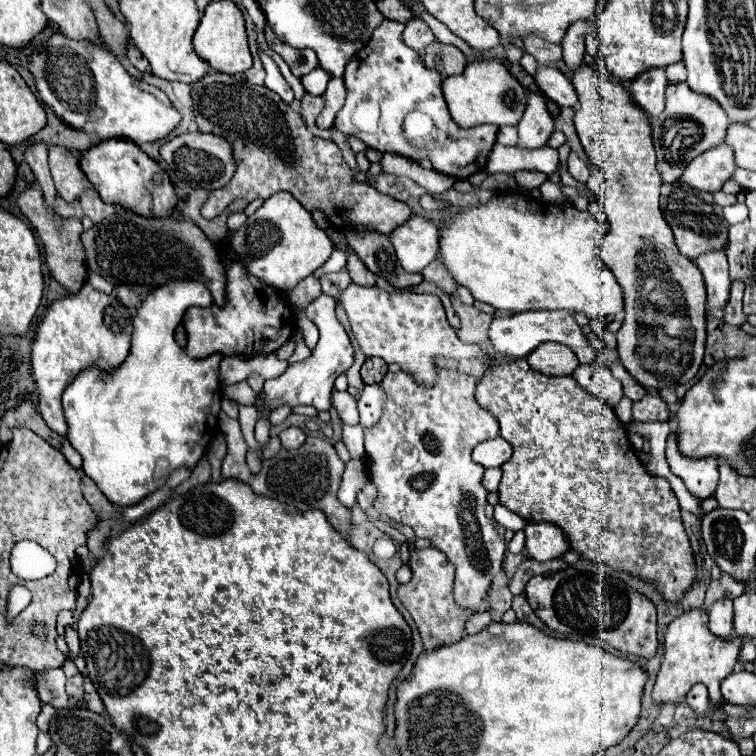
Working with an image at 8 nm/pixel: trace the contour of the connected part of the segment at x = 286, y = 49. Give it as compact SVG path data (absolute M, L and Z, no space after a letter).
M270 27L264 29L264 35L266 35L266 43L270 45L270 49L276 51L290 65L290 69L296 77L304 77L306 73L310 73L312 69L318 67L318 57L312 49L296 49L292 45L280 41Z

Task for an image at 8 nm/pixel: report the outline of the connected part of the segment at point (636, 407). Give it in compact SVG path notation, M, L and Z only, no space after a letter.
M646 393L640 401L632 405L634 421L668 421L670 411L666 403L656 393Z

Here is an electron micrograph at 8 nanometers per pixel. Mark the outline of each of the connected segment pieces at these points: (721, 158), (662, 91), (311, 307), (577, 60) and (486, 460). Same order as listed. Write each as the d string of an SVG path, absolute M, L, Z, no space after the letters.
M722 143L716 149L708 149L700 157L692 159L688 163L688 169L684 169L684 173L680 175L680 181L692 185L694 189L714 193L722 187L724 181L730 179L734 169L736 165L732 149Z
M648 69L648 73L640 73L636 81L628 81L628 89L632 99L650 115L656 117L664 109L666 101L666 69Z
M320 295L316 297L314 301L310 301L302 313L314 321L314 325L320 329L320 341L318 345L314 347L310 359L304 359L304 361L298 361L298 363L290 363L288 369L276 377L276 379L268 379L260 391L260 417L272 413L274 409L282 407L282 405L288 405L290 409L292 407L298 407L298 405L310 405L310 407L316 407L318 411L330 411L330 393L334 391L334 379L344 373L352 361L354 361L354 349L352 349L352 343L344 331L344 327L338 323L336 315L334 315L334 307L336 307L336 299L330 297L330 295Z
M576 21L568 27L564 39L562 39L562 55L564 55L564 61L570 69L576 69L580 63L582 63L582 57L584 57L584 35L590 33L590 21Z
M496 437L496 439L490 439L490 441L482 441L472 451L472 459L476 463L480 463L482 467L486 467L486 469L488 467L500 467L510 455L512 455L512 447L502 437Z

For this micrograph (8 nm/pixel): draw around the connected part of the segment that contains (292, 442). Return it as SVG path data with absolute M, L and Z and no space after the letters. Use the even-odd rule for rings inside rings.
M288 427L280 433L280 441L284 449L298 449L306 439L306 433L300 427Z

